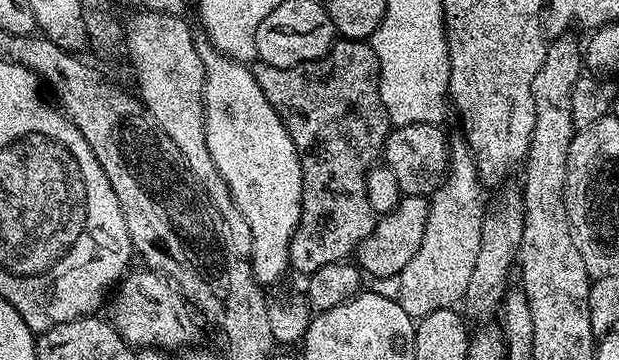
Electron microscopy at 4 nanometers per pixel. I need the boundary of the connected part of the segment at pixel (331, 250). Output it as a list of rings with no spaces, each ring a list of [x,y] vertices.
[[[339,40],[331,47],[330,52],[324,58],[318,58],[312,62],[302,62],[289,68],[277,68],[264,62],[256,61],[253,66],[253,73],[257,84],[261,84],[261,92],[273,104],[273,108],[281,116],[289,136],[294,140],[295,146],[300,152],[301,168],[303,169],[303,211],[299,217],[299,226],[293,232],[293,240],[289,244],[289,260],[291,261],[290,269],[295,270],[300,276],[306,276],[317,272],[317,268],[325,268],[325,264],[334,262],[348,261],[358,251],[359,245],[373,232],[377,216],[369,204],[367,195],[367,171],[376,165],[377,159],[383,153],[383,146],[387,143],[387,135],[393,129],[393,123],[390,116],[385,112],[385,104],[381,104],[381,92],[379,91],[379,61],[373,52],[370,41],[367,40]]]

